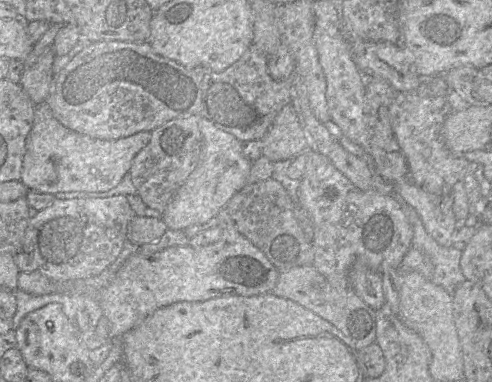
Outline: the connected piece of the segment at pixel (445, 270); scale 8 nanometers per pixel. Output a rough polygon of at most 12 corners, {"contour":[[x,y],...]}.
{"contour":[[397,197],[412,247],[433,265],[431,281],[450,295],[466,279],[462,252],[437,243],[417,211]]}

